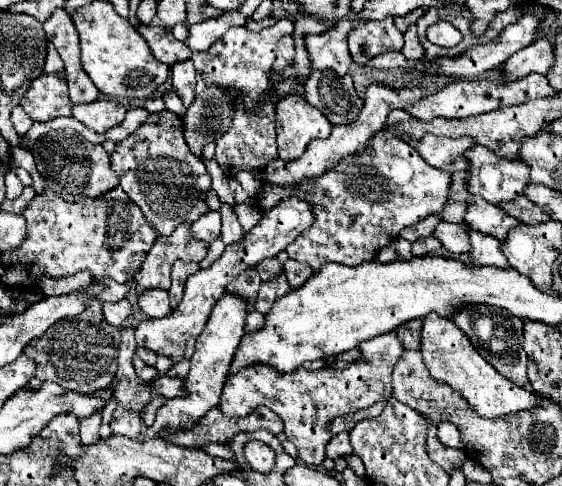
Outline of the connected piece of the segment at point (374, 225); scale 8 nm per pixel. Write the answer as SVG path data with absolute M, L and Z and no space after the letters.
M387 130L373 136L369 148L351 158L343 158L335 170L305 180L299 186L277 188L263 186L257 204L269 212L285 196L301 196L313 204L315 222L289 244L289 258L309 264L315 272L325 262L355 266L373 260L373 256L399 235L399 230L427 216L439 216L447 206L451 174L427 166L423 156L401 138L393 138Z

